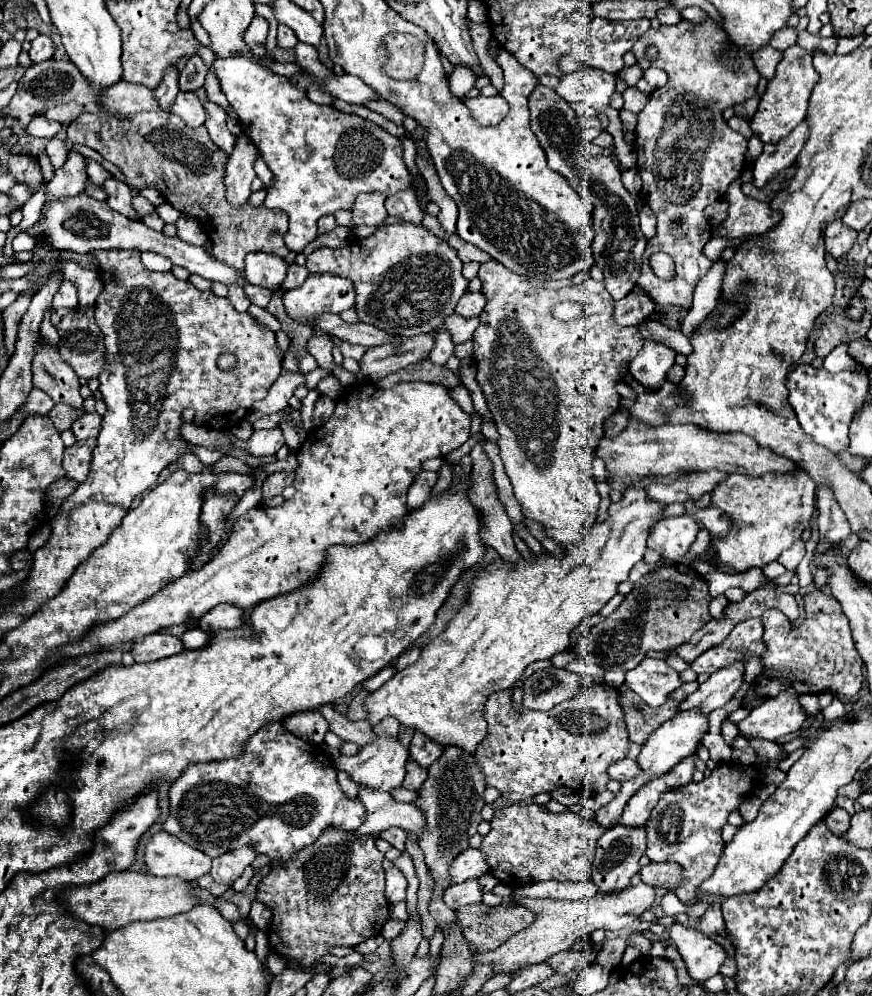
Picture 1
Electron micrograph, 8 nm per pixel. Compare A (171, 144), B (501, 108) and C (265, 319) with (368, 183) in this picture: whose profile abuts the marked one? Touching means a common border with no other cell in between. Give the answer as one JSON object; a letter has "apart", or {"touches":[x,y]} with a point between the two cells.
{"A":{"touches":[288,223]},"B":"apart","C":"apart"}

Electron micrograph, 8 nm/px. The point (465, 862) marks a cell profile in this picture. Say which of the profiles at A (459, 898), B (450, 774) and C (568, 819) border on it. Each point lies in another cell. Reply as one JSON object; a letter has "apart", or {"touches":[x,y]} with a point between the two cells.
{"A":{"touches":[466,879]},"B":{"touches":[452,863]},"C":{"touches":[485,859]}}

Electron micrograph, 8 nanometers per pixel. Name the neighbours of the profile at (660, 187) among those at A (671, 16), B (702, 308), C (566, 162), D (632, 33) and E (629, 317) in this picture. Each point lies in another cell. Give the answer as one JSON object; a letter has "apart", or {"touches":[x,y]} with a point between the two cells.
{"A":{"touches":[671,25]},"B":{"touches":[698,282]},"C":{"touches":[640,269]},"D":{"touches":[639,38]},"E":{"touches":[648,295]}}

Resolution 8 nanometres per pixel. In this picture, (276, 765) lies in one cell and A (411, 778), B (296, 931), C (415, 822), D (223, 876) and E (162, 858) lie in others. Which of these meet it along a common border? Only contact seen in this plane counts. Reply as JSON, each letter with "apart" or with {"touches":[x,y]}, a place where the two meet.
{"A":"apart","B":{"touches":[314,841]},"C":{"touches":[365,813]},"D":{"touches":[237,848]},"E":{"touches":[188,843]}}

